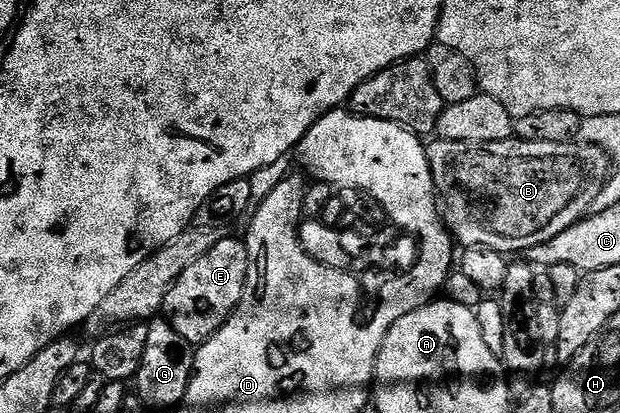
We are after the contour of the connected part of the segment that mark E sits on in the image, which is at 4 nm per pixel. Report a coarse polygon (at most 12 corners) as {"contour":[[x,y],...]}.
{"contour":[[242,237],[193,260],[169,288],[168,324],[193,344],[227,323],[245,292]]}

